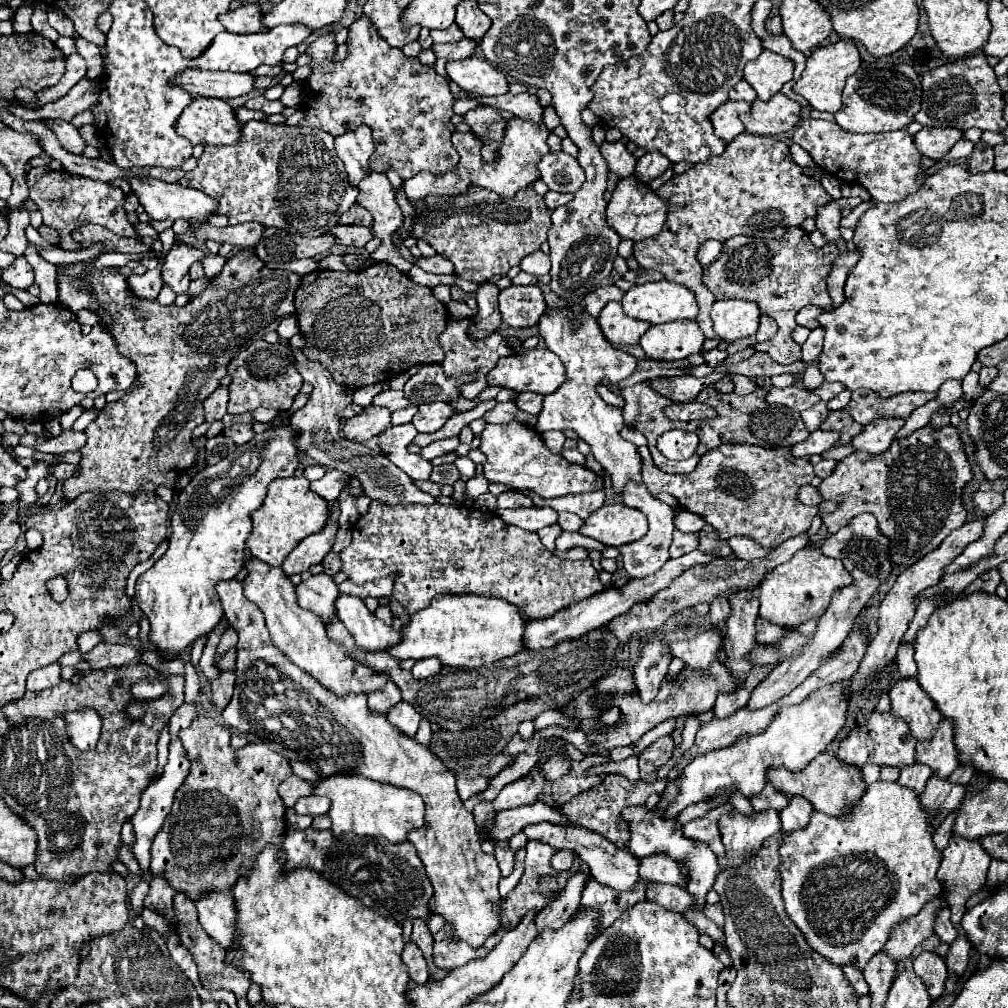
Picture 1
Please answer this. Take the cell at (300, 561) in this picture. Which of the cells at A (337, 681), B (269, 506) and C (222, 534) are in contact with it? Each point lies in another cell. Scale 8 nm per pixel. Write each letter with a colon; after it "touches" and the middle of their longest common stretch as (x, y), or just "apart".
A: touches (283, 571)
B: touches (310, 534)
C: apart

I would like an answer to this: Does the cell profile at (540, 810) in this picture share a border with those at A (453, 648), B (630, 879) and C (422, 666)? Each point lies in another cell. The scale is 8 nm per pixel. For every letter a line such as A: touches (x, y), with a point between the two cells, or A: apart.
A: apart
B: touches (546, 821)
C: apart

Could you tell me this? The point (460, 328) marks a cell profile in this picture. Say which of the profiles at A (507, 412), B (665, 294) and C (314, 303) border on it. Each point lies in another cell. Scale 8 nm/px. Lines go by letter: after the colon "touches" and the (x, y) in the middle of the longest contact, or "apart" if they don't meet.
A: apart
B: apart
C: touches (441, 343)

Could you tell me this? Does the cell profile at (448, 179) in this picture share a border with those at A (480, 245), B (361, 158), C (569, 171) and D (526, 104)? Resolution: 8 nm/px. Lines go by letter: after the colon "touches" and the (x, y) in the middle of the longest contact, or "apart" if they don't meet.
A: touches (470, 187)
B: apart
C: touches (538, 162)
D: touches (528, 119)

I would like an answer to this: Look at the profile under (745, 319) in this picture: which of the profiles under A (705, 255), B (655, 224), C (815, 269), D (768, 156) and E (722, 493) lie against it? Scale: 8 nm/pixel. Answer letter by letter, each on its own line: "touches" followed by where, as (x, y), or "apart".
A: apart
B: apart
C: touches (742, 299)
D: touches (712, 320)
E: apart

